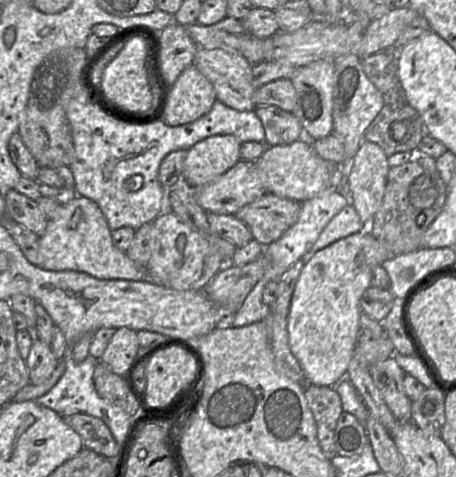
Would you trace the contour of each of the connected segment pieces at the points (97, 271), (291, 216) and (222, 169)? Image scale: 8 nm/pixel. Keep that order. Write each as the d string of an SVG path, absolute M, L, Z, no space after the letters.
M77 196L65 205L61 213L48 219L46 230L39 240L40 267L49 271L72 270L100 280L148 279L145 266L139 266L113 243L107 220L92 200Z
M267 192L245 205L235 216L248 226L257 242L267 247L295 224L300 209L300 202Z
M214 135L196 143L187 151L182 183L194 190L219 178L241 160L241 143L233 135Z

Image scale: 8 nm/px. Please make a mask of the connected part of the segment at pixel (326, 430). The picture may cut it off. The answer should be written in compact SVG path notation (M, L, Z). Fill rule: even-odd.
M308 385L304 395L317 425L317 437L323 454L329 460L336 454L334 433L337 420L343 412L339 394L333 387Z

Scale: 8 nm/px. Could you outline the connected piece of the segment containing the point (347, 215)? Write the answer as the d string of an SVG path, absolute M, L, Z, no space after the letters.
M349 203L322 230L310 249L312 255L335 241L360 231L367 231L367 225L361 221L353 205Z

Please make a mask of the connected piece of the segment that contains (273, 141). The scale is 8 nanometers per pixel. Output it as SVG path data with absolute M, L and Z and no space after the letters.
M257 106L254 109L265 130L267 146L288 145L304 135L303 127L297 117L277 106Z

